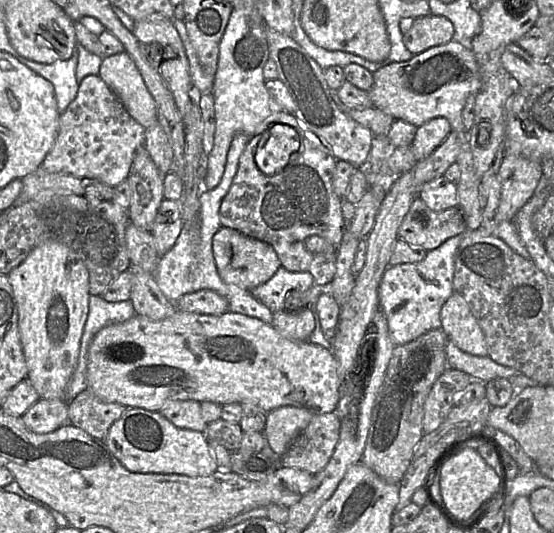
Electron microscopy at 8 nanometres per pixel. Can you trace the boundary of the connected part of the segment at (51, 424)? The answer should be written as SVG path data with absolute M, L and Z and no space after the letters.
M40 399L22 416L26 427L37 434L51 433L69 423L68 401Z

